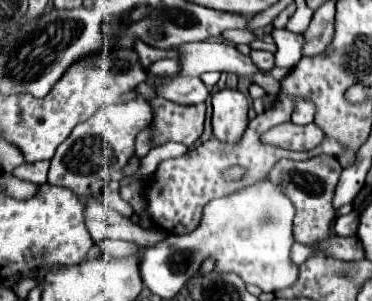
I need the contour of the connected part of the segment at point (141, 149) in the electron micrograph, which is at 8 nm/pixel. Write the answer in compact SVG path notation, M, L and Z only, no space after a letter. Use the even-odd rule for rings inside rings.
M146 128L146 130L142 130L142 132L138 134L138 138L136 138L136 156L144 158L150 148L154 148L154 146L152 146L152 142L150 142L150 128Z

